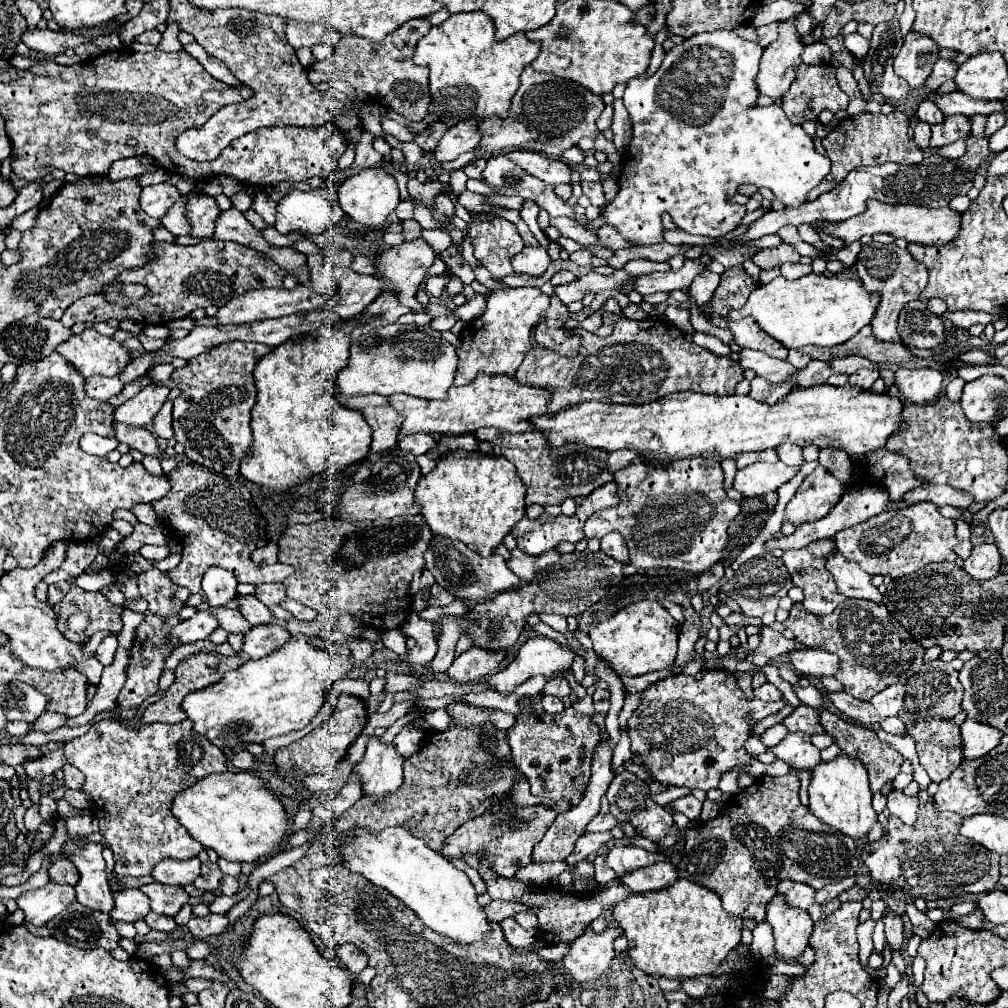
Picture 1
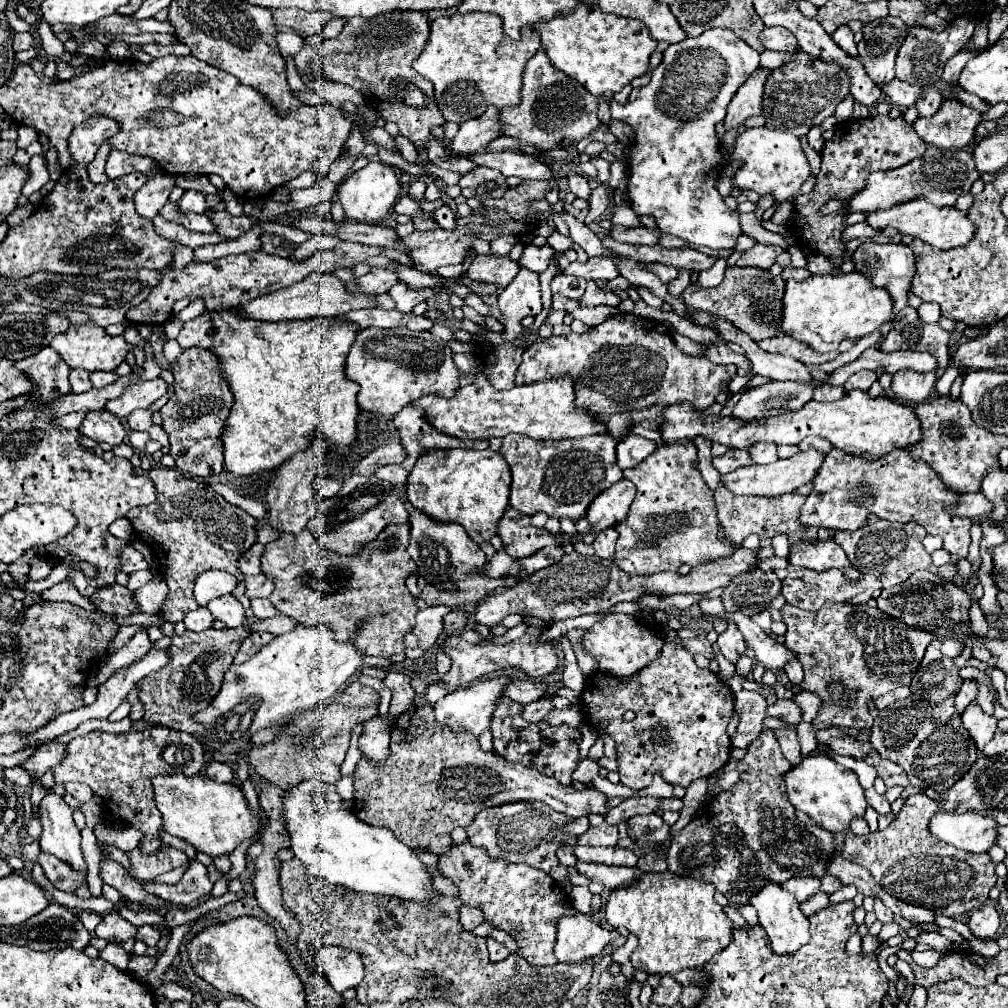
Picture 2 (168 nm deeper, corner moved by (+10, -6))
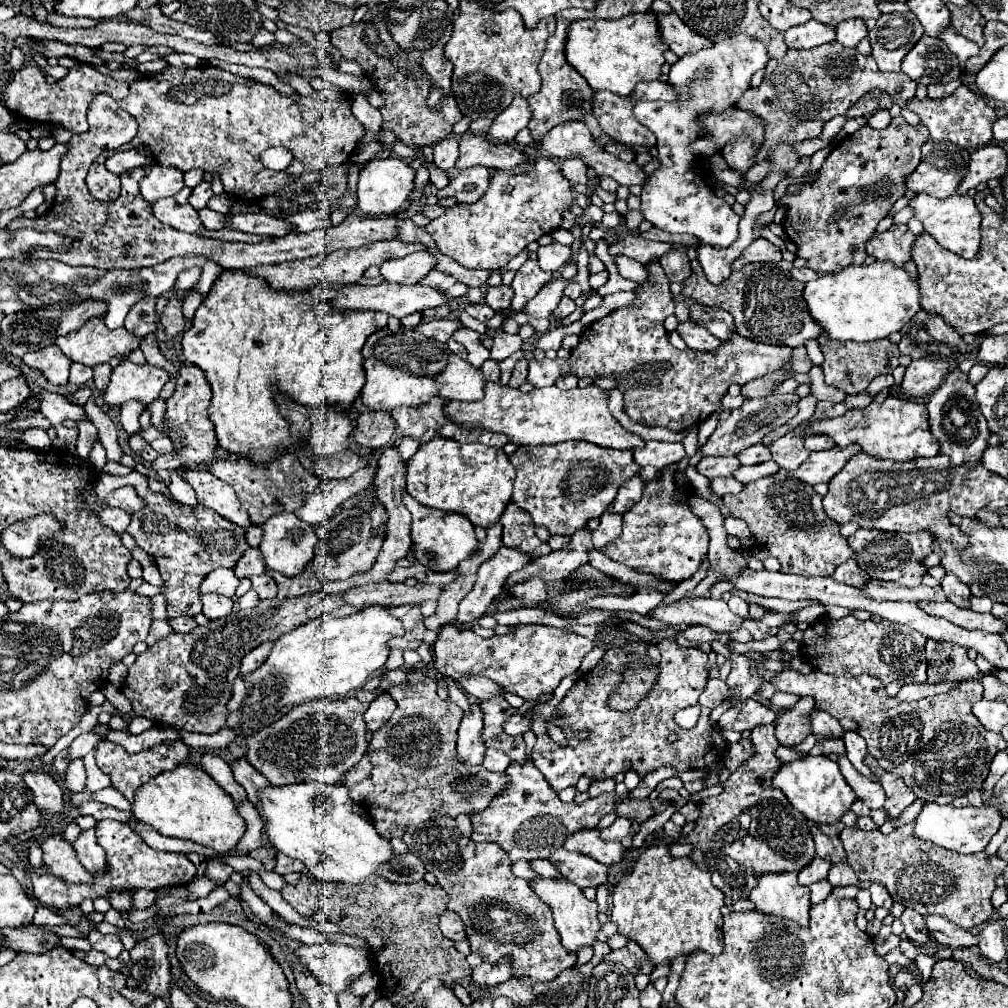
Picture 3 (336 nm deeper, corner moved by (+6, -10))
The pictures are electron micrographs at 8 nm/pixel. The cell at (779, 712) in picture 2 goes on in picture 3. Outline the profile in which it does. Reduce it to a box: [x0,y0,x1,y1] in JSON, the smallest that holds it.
[811,710,845,738]

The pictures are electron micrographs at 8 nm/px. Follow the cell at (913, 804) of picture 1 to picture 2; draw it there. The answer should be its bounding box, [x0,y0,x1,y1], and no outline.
[865,790,891,814]

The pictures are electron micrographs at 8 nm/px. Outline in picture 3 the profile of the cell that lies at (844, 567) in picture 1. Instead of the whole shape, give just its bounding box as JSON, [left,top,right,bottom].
[723,470,853,576]

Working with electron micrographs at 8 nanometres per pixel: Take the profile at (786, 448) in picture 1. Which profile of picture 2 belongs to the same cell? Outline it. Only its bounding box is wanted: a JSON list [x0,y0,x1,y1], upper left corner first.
[749,444,779,464]

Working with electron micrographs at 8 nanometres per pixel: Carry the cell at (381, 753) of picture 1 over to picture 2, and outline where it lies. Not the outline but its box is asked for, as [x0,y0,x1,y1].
[359,716,389,766]

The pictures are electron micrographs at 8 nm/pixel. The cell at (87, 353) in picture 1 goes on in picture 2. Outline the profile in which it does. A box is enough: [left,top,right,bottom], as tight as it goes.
[51,322,131,372]

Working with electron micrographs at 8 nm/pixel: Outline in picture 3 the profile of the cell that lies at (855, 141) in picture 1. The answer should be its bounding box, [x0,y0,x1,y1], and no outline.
[777,116,929,274]

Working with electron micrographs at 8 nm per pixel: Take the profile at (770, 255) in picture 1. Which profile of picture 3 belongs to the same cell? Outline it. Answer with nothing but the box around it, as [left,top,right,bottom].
[731,238,781,270]

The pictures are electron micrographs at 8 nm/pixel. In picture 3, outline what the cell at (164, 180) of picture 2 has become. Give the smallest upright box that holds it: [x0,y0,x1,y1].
[141,164,183,204]

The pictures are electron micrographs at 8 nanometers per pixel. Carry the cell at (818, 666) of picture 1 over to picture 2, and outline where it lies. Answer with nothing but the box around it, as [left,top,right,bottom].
[723,612,797,670]

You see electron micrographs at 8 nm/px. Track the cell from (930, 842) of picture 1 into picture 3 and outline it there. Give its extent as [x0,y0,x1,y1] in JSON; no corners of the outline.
[839,824,1005,930]

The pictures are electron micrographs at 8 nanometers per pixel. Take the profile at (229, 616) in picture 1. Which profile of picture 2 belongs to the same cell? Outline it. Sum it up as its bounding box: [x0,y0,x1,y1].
[183,608,215,632]

